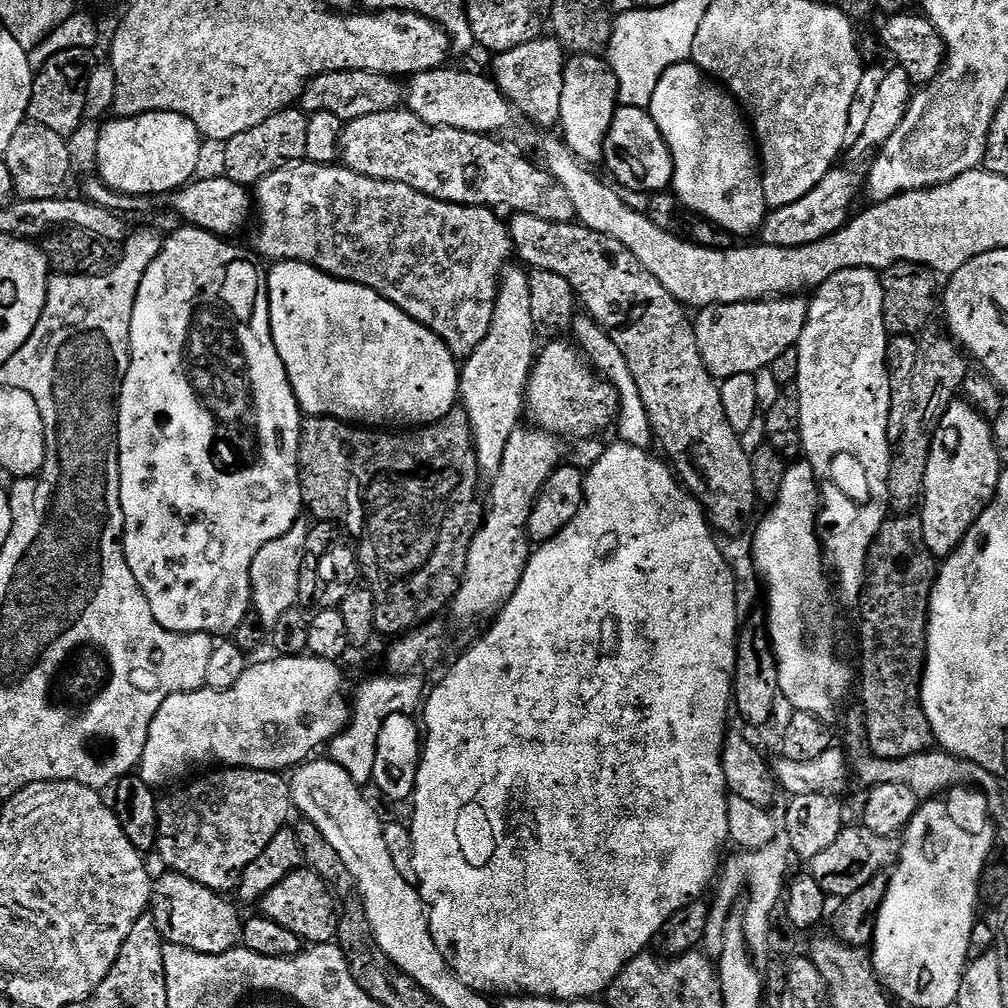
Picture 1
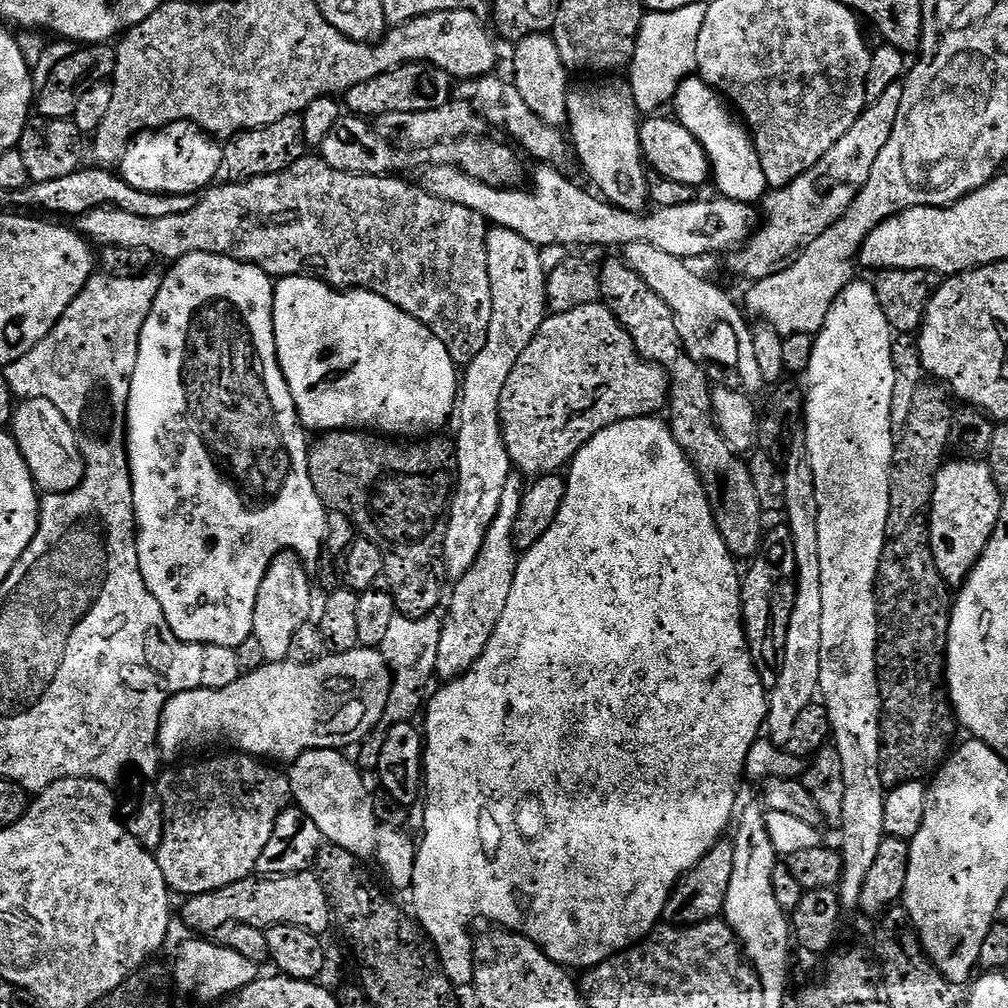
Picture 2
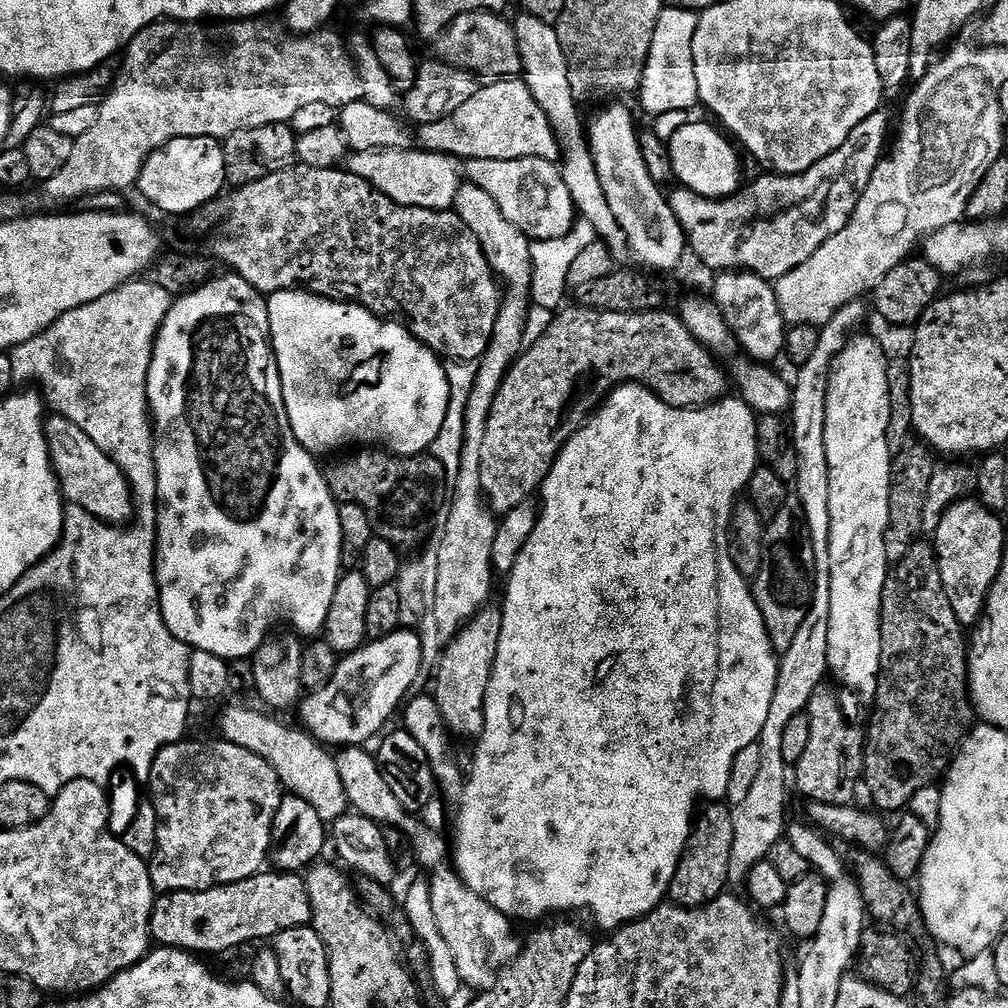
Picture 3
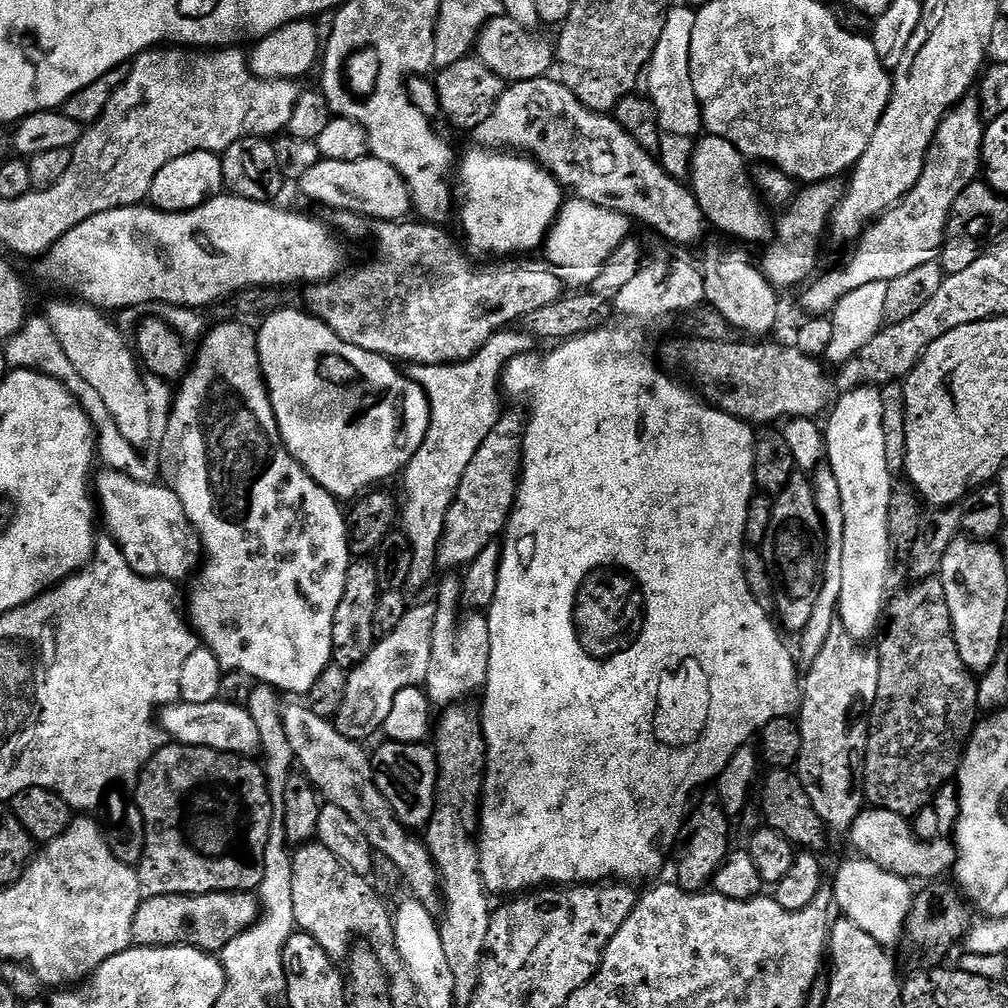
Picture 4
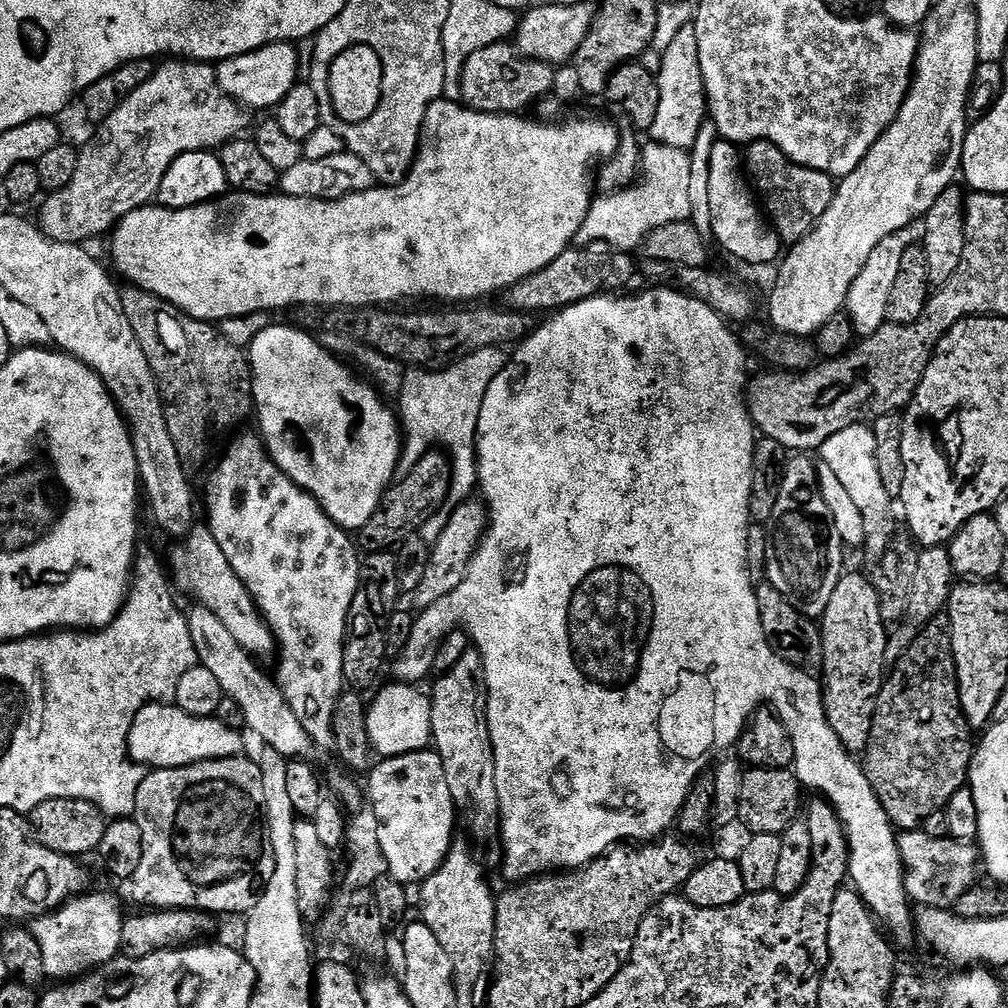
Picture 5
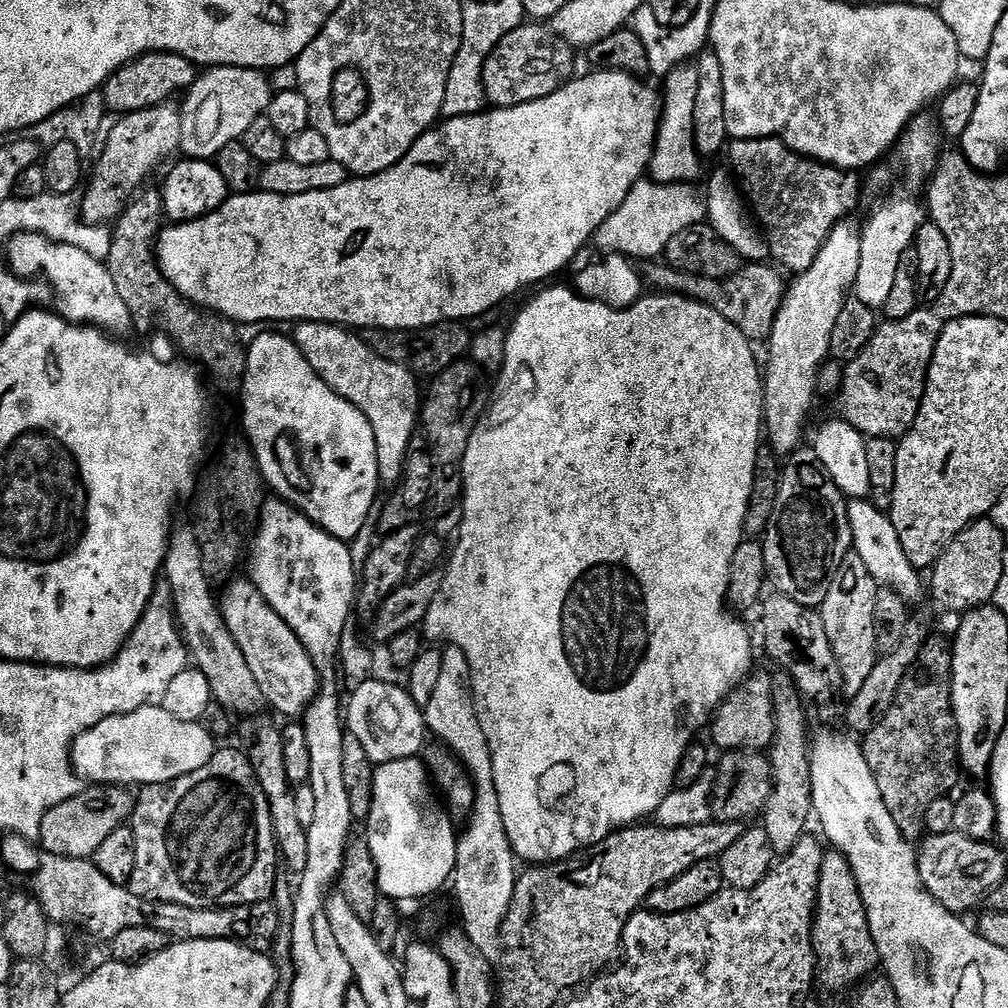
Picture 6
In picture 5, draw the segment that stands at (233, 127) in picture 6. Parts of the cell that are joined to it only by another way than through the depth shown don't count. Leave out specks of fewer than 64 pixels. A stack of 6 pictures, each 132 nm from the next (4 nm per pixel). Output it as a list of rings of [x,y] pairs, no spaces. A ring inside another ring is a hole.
[[[267,44],[265,48],[234,57],[233,60],[221,60],[215,65],[216,84],[226,96],[231,96],[237,104],[245,109],[268,108],[275,109],[276,105],[290,94],[290,90],[298,83],[296,76],[300,72],[300,56],[296,53],[297,45]]]

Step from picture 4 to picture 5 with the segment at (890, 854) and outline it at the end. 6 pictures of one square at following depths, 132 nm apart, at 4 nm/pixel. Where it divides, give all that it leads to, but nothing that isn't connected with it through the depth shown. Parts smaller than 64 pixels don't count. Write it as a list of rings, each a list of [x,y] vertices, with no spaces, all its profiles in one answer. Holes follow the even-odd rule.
[[[904,830],[898,839],[904,863],[904,889],[917,905],[951,909],[969,886],[977,883],[976,871],[981,871],[982,856],[975,843],[953,840],[947,834],[932,835],[925,830]]]

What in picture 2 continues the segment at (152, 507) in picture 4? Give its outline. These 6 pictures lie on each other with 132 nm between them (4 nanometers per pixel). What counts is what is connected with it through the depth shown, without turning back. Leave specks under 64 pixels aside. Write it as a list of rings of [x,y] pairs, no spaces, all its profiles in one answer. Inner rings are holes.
[[[20,400],[15,405],[10,425],[10,435],[16,440],[22,458],[26,458],[26,466],[30,470],[32,480],[37,489],[44,494],[62,494],[74,490],[84,477],[84,456],[80,453],[80,442],[66,418],[62,418],[62,410],[54,406],[54,402],[45,400]]]

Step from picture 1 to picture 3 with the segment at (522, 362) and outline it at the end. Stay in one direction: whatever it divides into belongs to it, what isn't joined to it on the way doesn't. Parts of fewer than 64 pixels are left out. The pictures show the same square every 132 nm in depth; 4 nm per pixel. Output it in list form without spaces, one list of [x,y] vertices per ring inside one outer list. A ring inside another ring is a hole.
[[[464,183],[456,195],[454,211],[461,222],[478,238],[482,254],[492,268],[497,281],[502,282],[502,299],[498,322],[494,334],[488,343],[488,349],[478,361],[480,369],[472,380],[472,389],[464,404],[464,445],[460,455],[460,469],[454,477],[456,493],[451,493],[450,503],[446,508],[448,521],[444,524],[444,533],[436,548],[438,554],[438,582],[432,595],[432,613],[441,637],[455,638],[462,629],[471,624],[474,617],[489,603],[488,595],[492,592],[492,554],[494,538],[498,527],[497,517],[486,503],[482,490],[482,441],[486,439],[486,422],[494,406],[494,398],[508,377],[508,371],[519,359],[526,348],[528,330],[528,313],[532,299],[531,246],[522,230],[510,222],[498,210],[498,206],[484,190],[469,183]]]

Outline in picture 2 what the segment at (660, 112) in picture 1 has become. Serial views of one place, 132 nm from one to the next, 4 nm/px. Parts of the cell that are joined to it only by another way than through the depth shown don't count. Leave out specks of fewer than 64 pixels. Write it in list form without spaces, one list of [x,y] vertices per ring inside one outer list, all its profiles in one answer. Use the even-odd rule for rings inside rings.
[[[693,74],[680,83],[674,101],[675,108],[675,119],[686,126],[690,134],[694,134],[708,156],[710,176],[714,184],[716,180],[715,191],[727,200],[737,200],[743,204],[755,205],[763,201],[769,187],[766,174],[762,174],[762,162],[758,158],[756,143],[752,141],[752,134],[745,121],[733,111],[729,101],[705,80],[701,80],[699,75]]]

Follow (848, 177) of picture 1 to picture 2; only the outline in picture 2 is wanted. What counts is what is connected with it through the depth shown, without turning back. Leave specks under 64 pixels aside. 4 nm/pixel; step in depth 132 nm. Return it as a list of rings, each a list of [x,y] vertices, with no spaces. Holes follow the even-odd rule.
[[[447,166],[429,167],[422,187],[431,196],[482,214],[489,225],[522,234],[526,242],[541,249],[570,244],[649,244],[674,258],[692,262],[695,256],[712,256],[715,252],[728,254],[739,249],[752,239],[758,227],[758,212],[753,205],[727,200],[722,195],[717,195],[716,200],[697,198],[686,206],[656,208],[652,213],[639,216],[609,204],[599,195],[591,196],[586,189],[567,180],[559,167],[537,168],[540,169],[532,176],[529,192],[523,192],[520,186],[498,189],[470,178],[460,168]]]

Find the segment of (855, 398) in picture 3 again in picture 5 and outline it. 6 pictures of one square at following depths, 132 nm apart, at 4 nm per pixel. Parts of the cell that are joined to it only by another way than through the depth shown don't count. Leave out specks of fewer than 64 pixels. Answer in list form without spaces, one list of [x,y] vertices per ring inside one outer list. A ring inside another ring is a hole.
[[[861,422],[846,426],[846,430],[838,430],[818,450],[822,462],[838,474],[838,482],[846,486],[850,498],[854,498],[858,508],[862,510],[862,522],[864,523],[863,551],[868,551],[874,558],[880,558],[888,549],[894,535],[892,528],[892,504],[894,498],[886,490],[882,482],[882,474],[878,470],[878,458],[876,457],[876,435],[872,433],[867,423]]]

